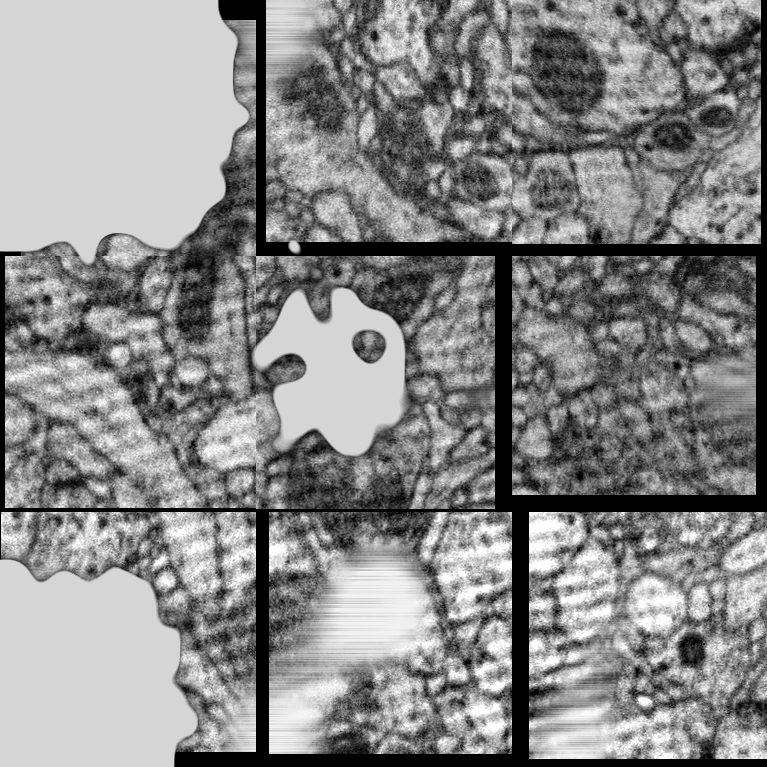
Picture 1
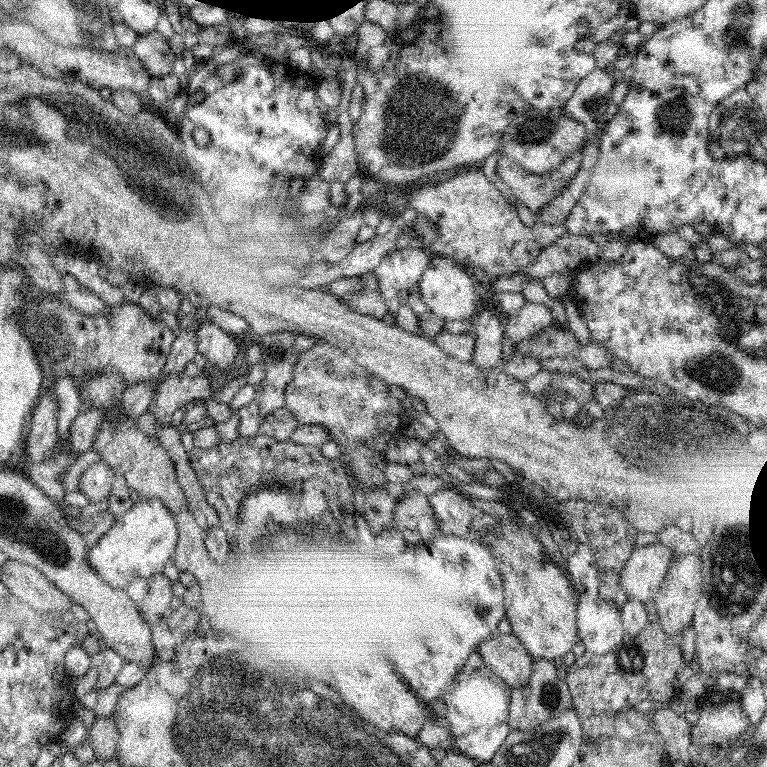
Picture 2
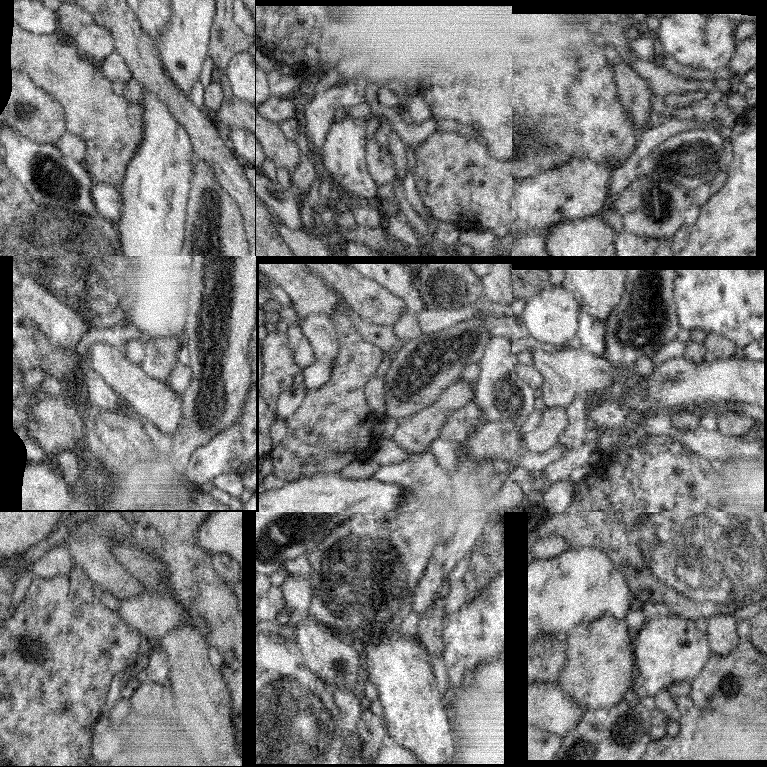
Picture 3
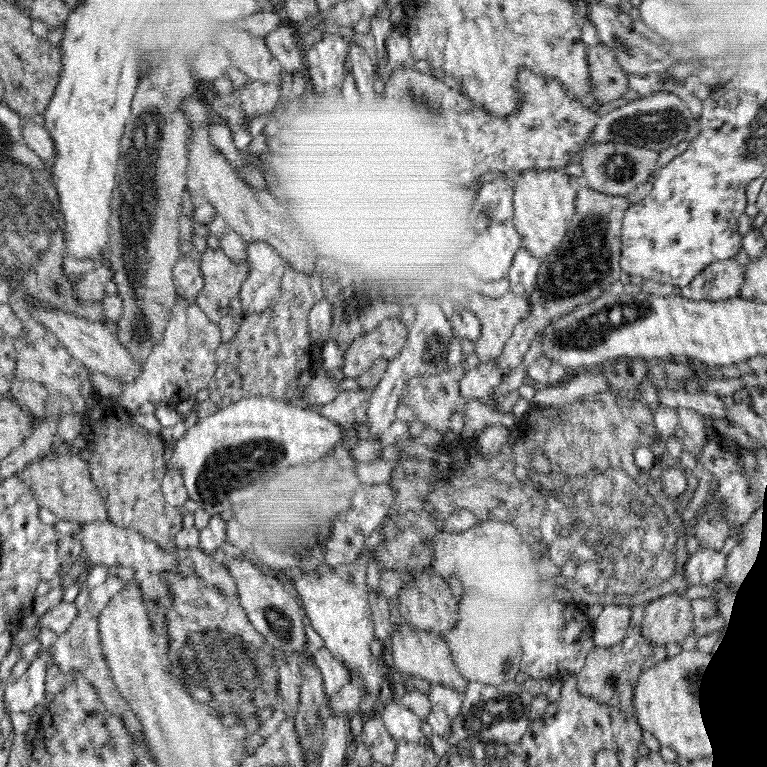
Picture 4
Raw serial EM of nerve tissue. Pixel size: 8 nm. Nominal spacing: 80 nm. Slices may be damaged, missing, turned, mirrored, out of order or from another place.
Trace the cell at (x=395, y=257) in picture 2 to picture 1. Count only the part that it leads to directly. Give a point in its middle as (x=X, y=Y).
(x=529, y=234)

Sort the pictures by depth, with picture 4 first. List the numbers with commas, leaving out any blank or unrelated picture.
4, 3, 1, 2

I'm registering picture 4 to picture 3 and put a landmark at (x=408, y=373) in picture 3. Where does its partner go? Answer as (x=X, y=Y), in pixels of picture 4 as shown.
(x=344, y=310)

